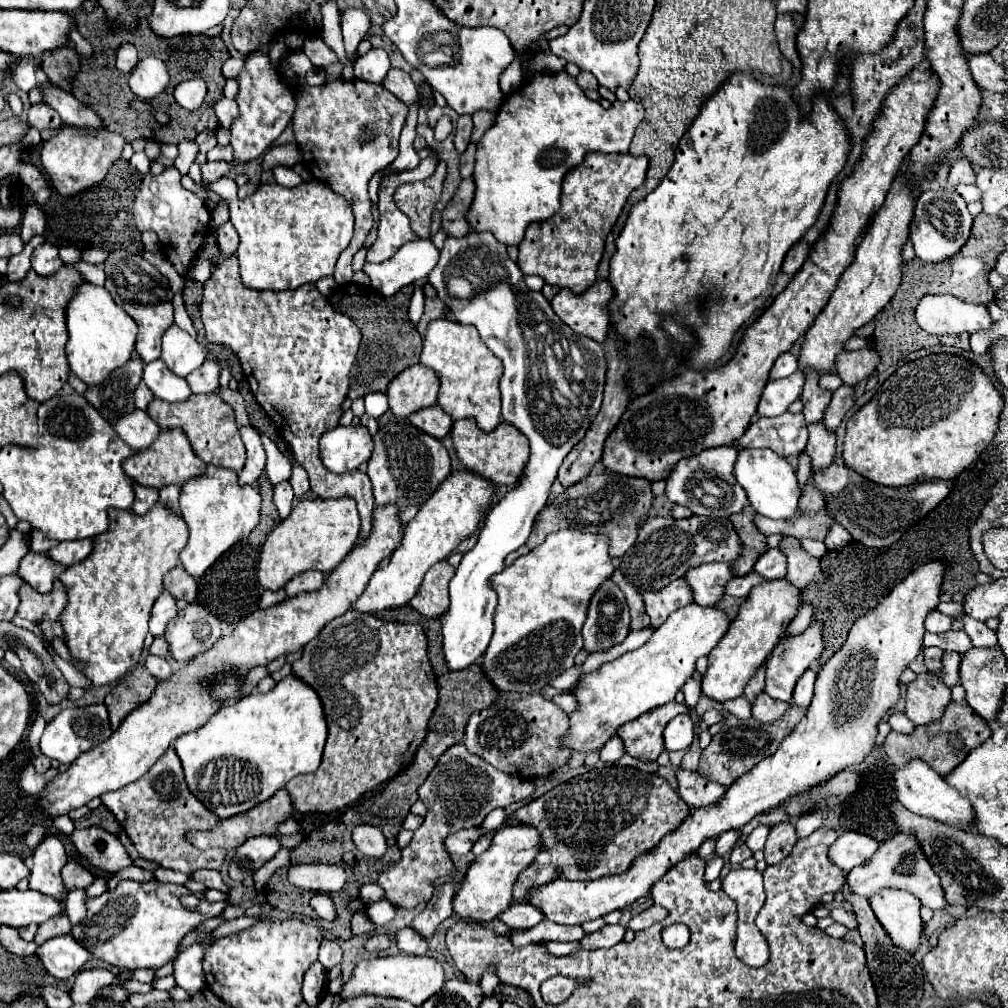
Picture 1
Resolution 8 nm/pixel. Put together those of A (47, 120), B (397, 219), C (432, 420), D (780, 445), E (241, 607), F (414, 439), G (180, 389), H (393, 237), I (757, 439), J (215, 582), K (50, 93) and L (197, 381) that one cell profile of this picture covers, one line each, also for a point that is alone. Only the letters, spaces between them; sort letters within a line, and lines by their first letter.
A
B H
C
D I
E J
F
G
K
L

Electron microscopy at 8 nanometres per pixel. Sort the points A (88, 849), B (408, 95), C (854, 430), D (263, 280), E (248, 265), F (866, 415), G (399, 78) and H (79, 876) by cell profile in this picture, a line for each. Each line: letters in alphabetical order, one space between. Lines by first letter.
A
B G
C F
D E
H

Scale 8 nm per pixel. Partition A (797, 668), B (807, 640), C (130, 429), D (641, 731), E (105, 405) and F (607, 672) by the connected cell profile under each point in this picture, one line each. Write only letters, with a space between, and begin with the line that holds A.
A B
C
D
E
F

